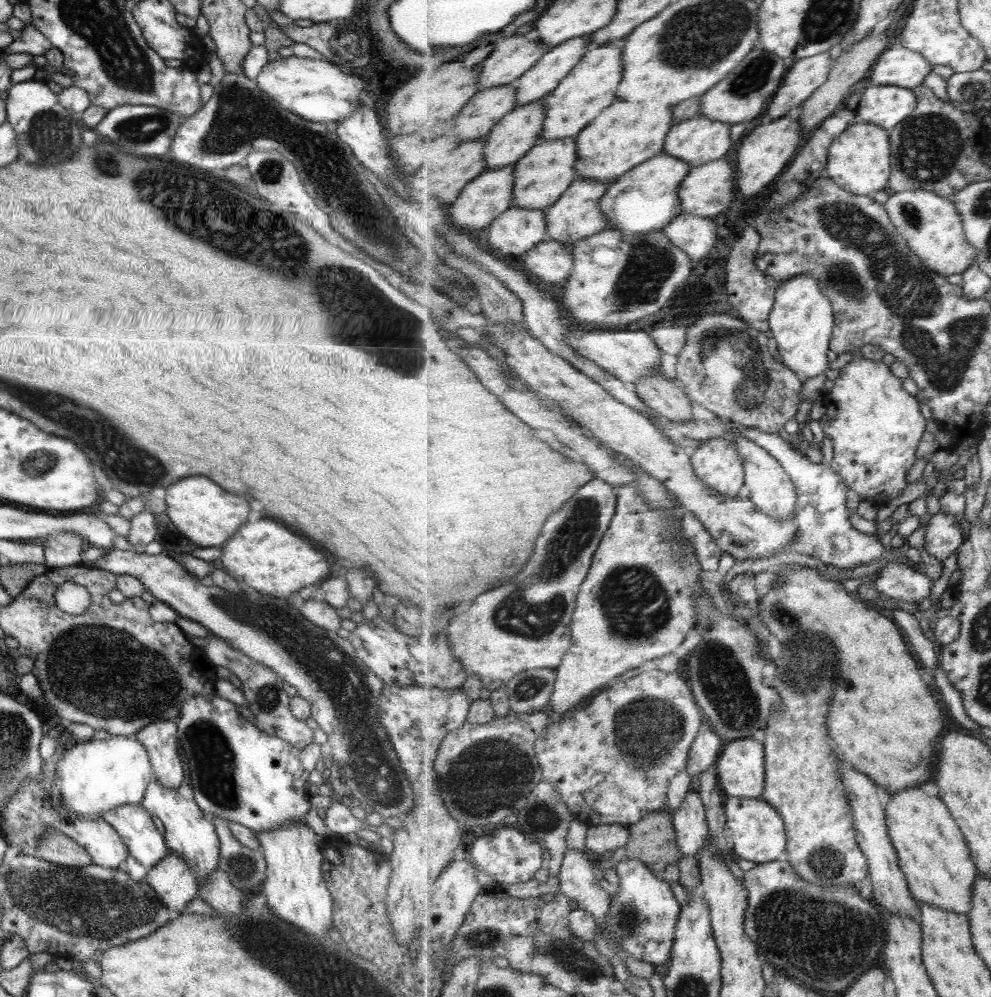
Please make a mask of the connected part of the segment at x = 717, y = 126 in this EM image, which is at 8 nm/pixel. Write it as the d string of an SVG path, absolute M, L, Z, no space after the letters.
M700 114L673 125L665 152L683 158L696 167L724 159L734 143L730 123Z

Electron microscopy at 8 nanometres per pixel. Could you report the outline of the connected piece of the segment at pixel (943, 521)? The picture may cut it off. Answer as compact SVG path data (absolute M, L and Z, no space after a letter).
M938 513L928 521L925 548L946 560L959 553L965 546L962 517L950 513Z

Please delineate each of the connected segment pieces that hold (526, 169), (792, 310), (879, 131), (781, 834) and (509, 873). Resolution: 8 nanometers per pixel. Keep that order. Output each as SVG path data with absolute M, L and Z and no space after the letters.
M570 137L557 141L544 141L535 146L518 164L515 170L515 206L525 209L549 209L560 201L562 195L573 185L580 176L577 171L579 161L578 137Z
M798 276L783 282L776 294L776 306L769 318L771 331L786 365L805 378L820 376L830 368L828 352L837 326L837 315L830 298L822 292L814 276Z
M857 120L833 142L827 170L830 177L851 193L874 195L880 190L888 191L893 173L892 154L891 132L883 126Z
M729 797L726 803L729 828L733 831L734 852L737 857L755 863L769 863L787 857L789 835L781 812L765 798Z
M518 825L497 827L494 832L484 834L474 840L467 855L474 860L478 868L484 870L501 887L506 887L520 882L528 882L536 878L544 864L545 847L541 841L521 831Z

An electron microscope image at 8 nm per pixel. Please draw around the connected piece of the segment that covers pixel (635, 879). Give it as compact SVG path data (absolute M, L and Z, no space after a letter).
M626 859L618 863L620 885L613 890L614 902L611 919L600 930L608 942L617 942L623 950L661 966L673 958L677 926L683 906L676 898L670 883L656 876L647 864L638 859Z

